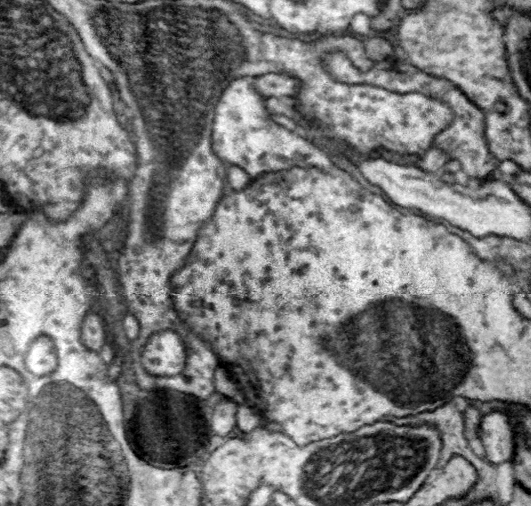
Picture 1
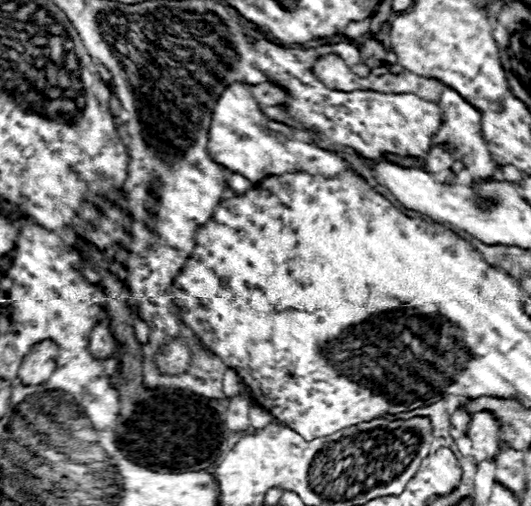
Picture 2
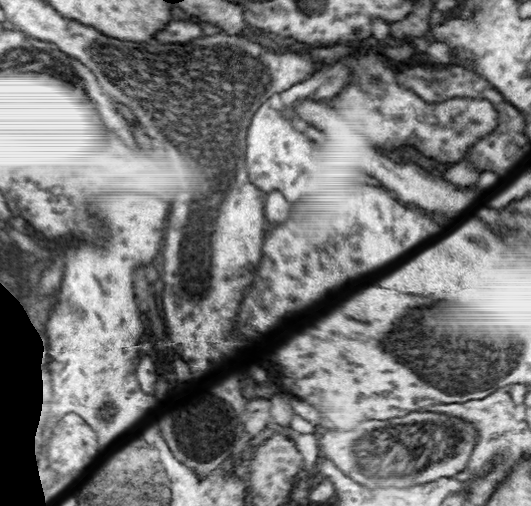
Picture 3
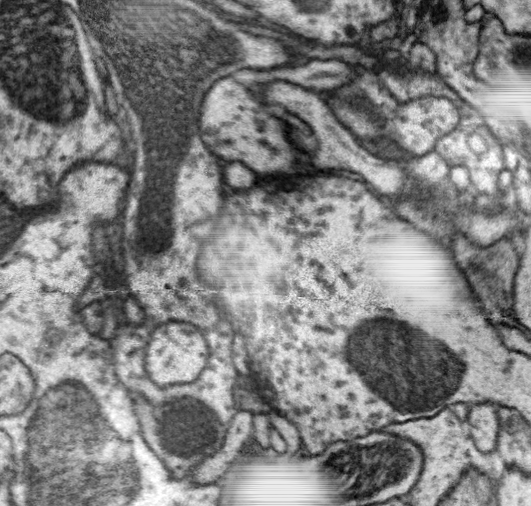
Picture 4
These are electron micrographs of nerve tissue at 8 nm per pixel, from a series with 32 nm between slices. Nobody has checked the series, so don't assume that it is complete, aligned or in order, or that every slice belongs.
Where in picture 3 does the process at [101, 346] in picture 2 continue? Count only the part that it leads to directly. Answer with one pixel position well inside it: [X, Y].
[146, 373]

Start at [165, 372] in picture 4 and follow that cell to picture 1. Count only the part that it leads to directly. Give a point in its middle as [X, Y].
[164, 354]

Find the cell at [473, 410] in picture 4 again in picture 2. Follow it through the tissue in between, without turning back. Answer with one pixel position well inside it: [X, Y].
[483, 430]

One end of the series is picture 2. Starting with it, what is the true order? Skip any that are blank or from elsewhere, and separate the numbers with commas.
2, 1, 3, 4

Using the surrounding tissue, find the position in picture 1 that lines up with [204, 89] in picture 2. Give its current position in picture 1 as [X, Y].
[209, 84]

